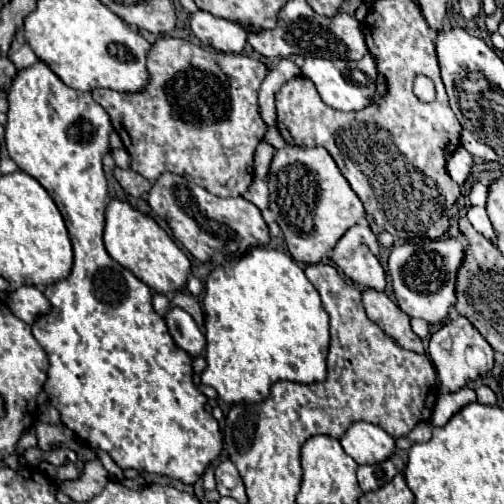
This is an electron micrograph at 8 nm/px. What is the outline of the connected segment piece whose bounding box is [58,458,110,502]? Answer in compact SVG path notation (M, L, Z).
M90 460L84 466L84 472L78 480L68 480L68 482L58 482L58 488L70 496L74 502L88 502L92 500L102 488L108 484L108 470L102 466L102 462Z

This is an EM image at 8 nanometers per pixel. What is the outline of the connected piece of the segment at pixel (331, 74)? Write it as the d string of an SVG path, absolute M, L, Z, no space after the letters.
M368 52L362 60L324 60L324 58L306 58L302 64L302 74L310 78L316 84L316 90L320 98L336 110L350 112L350 110L362 110L368 104L372 104L372 96L376 92L376 78L378 68L374 56Z

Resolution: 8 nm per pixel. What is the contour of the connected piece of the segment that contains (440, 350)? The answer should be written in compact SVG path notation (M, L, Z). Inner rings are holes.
M458 316L456 320L446 322L440 330L436 330L430 336L428 356L432 358L432 364L434 364L436 372L438 372L442 392L460 390L470 380L476 380L478 376L490 372L492 366L494 366L494 350L492 350L492 346L484 340L484 336L464 316Z

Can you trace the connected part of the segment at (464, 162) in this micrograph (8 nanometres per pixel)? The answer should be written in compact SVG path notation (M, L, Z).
M458 146L450 154L450 162L446 164L446 168L448 168L454 182L464 184L466 178L470 176L470 172L472 172L472 154L464 146Z

